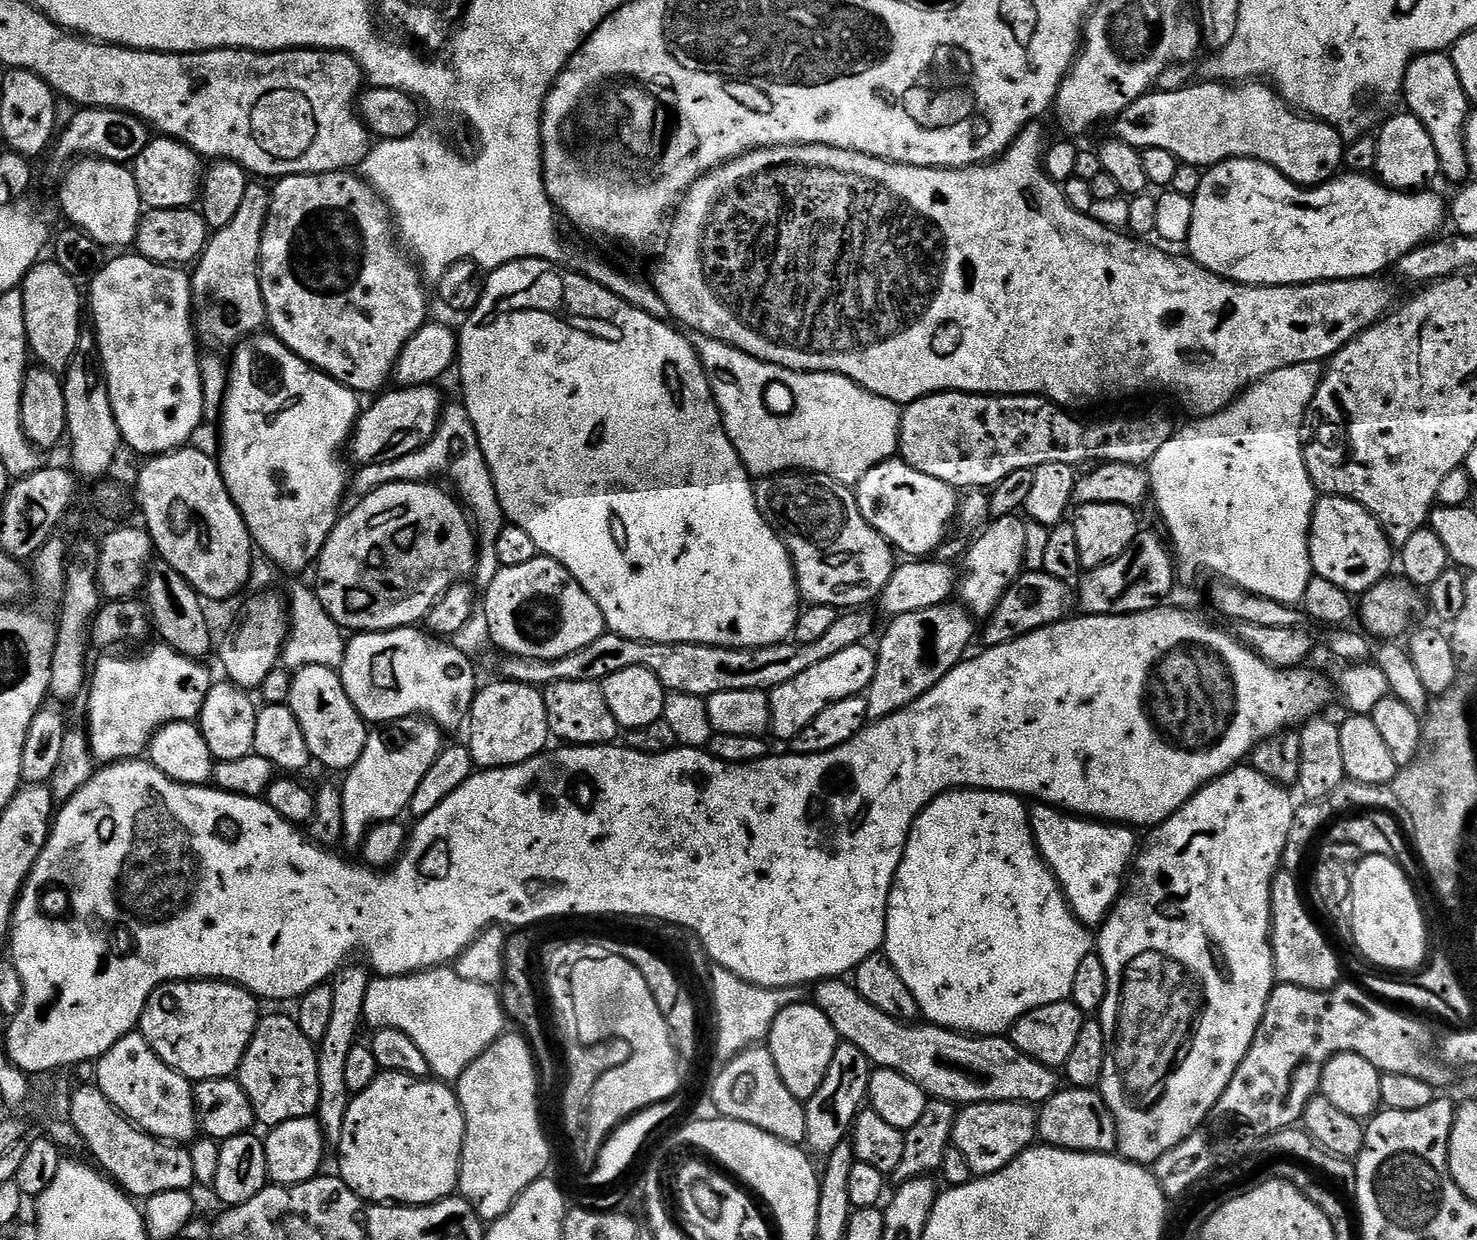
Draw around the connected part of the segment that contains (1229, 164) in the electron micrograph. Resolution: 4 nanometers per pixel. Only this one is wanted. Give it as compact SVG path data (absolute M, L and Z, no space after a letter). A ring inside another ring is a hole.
M1223 160L1220 164L1211 165L1200 177L1198 194L1192 197L1194 222L1190 226L1190 234L1186 241L1187 255L1206 270L1222 278L1239 284L1254 284L1261 288L1277 288L1291 284L1318 284L1322 280L1361 280L1364 276L1379 277L1384 274L1380 272L1386 271L1387 268L1389 271L1403 256L1410 254L1410 250L1429 243L1439 233L1436 231L1446 224L1446 200L1435 196L1432 190L1400 192L1396 188L1387 188L1385 184L1381 184L1371 175L1368 175L1369 177L1344 175L1337 175L1326 184L1301 186L1293 180L1286 179L1277 168L1264 164L1261 160Z

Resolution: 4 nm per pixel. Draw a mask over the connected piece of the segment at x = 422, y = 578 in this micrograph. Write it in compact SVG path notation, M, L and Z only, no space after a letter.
M436 482L387 484L381 488L374 489L371 494L363 497L357 503L360 504L357 508L352 508L349 512L347 509L340 519L336 521L330 538L325 542L322 551L320 551L320 559L314 565L314 573L316 572L314 591L322 602L324 609L336 619L341 629L349 630L348 628L353 628L351 631L359 634L362 632L388 632L392 628L410 628L419 625L427 617L428 611L440 601L442 594L446 594L446 590L450 590L450 586L469 579L468 575L476 568L476 547L478 547L474 525L459 499L447 487L444 487L445 489L439 488L438 485L439 483Z

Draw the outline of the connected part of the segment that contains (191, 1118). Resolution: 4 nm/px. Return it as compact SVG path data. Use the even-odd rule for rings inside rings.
M139 1034L123 1036L106 1055L95 1061L94 1068L96 1068L95 1087L99 1088L116 1110L127 1120L131 1120L136 1127L149 1132L151 1136L157 1136L159 1140L167 1140L181 1146L197 1139L198 1125L192 1097L193 1081L187 1080L181 1072L175 1072L170 1066L166 1066L166 1062L158 1058L158 1054L144 1041L143 1036Z

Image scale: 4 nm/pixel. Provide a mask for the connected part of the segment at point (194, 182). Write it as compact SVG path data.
M156 136L132 164L132 173L141 203L152 209L191 207L199 197L203 183L204 164L192 148L172 137Z

